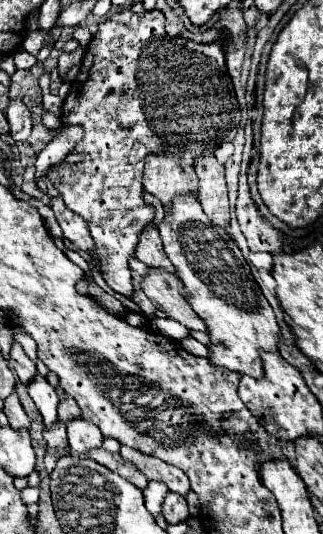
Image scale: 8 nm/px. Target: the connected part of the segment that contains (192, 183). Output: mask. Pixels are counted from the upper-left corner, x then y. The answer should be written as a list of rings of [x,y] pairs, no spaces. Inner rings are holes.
[[[148,155],[144,165],[144,179],[142,185],[148,193],[156,195],[164,209],[170,207],[170,199],[174,195],[182,195],[186,191],[198,191],[198,179],[194,167],[178,157],[178,155]]]

